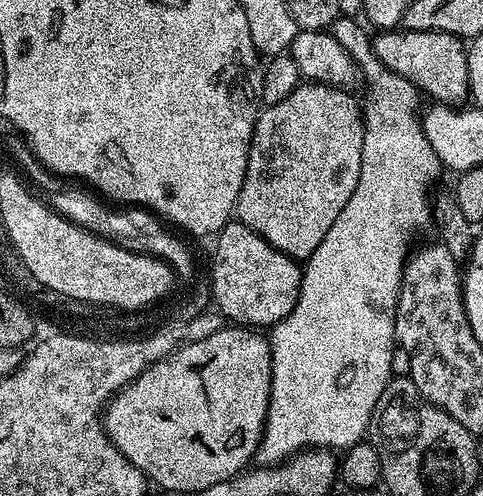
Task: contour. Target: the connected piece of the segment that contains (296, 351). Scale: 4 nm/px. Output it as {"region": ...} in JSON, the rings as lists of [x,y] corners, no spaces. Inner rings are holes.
{"region":[[[339,16],[330,26],[330,32],[334,39],[342,45],[349,53],[357,70],[362,74],[362,81],[368,84],[368,102],[365,100],[362,105],[362,120],[364,123],[364,138],[362,139],[362,171],[358,171],[358,187],[354,187],[354,195],[350,195],[346,207],[342,207],[338,219],[334,219],[334,227],[326,231],[326,239],[318,243],[318,247],[312,252],[312,256],[307,258],[302,265],[302,276],[300,278],[300,294],[298,303],[294,303],[294,311],[286,315],[277,325],[271,326],[270,344],[272,346],[272,386],[270,387],[270,403],[268,404],[268,418],[264,424],[264,434],[260,440],[259,447],[256,448],[255,460],[261,466],[274,465],[289,457],[301,449],[313,447],[323,447],[333,451],[343,451],[365,440],[368,432],[368,424],[372,418],[374,407],[382,395],[382,391],[388,386],[388,382],[394,376],[392,370],[392,348],[397,348],[396,340],[396,304],[400,294],[400,284],[403,281],[403,271],[406,260],[409,258],[410,250],[414,243],[412,240],[423,231],[424,228],[433,224],[432,209],[433,202],[430,200],[428,192],[432,189],[432,184],[440,177],[442,164],[434,148],[427,141],[427,136],[421,125],[421,118],[416,111],[416,104],[422,101],[421,94],[402,75],[398,75],[393,69],[388,69],[378,59],[378,55],[372,50],[372,37],[369,30],[358,23],[355,16]]]}

